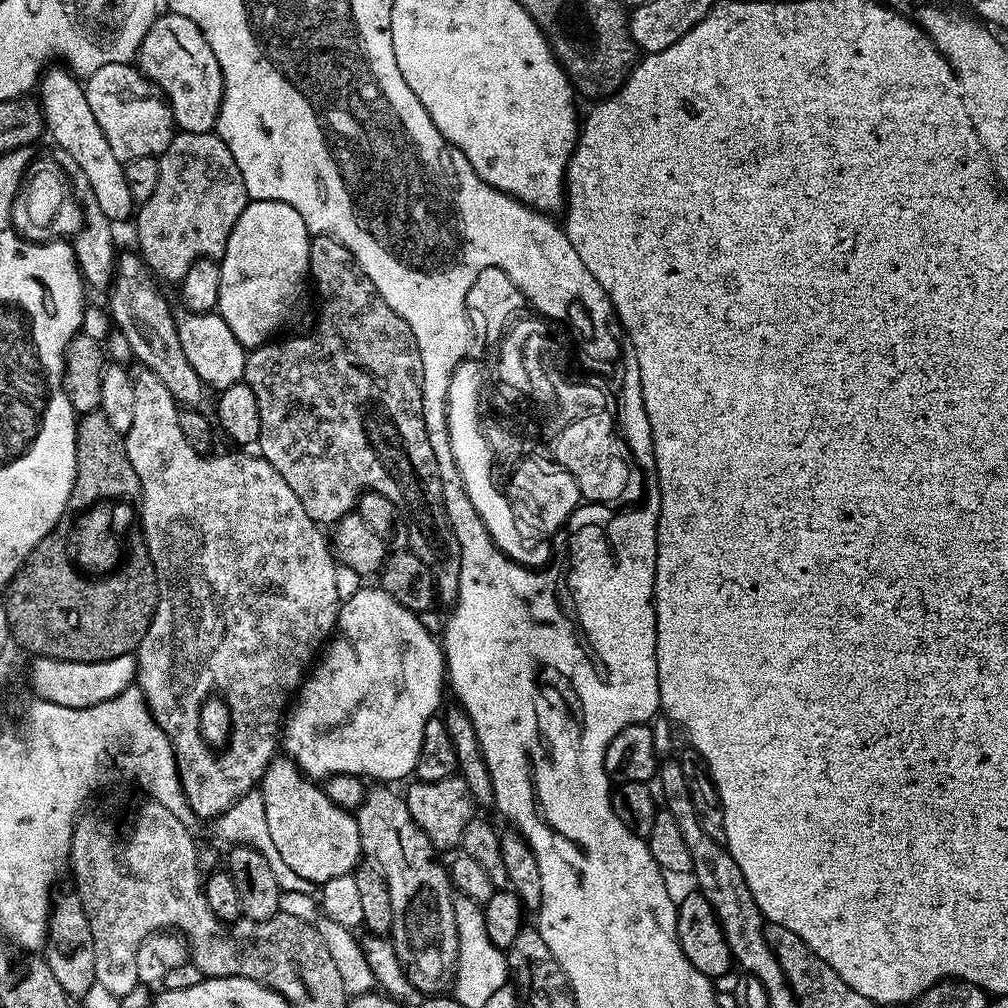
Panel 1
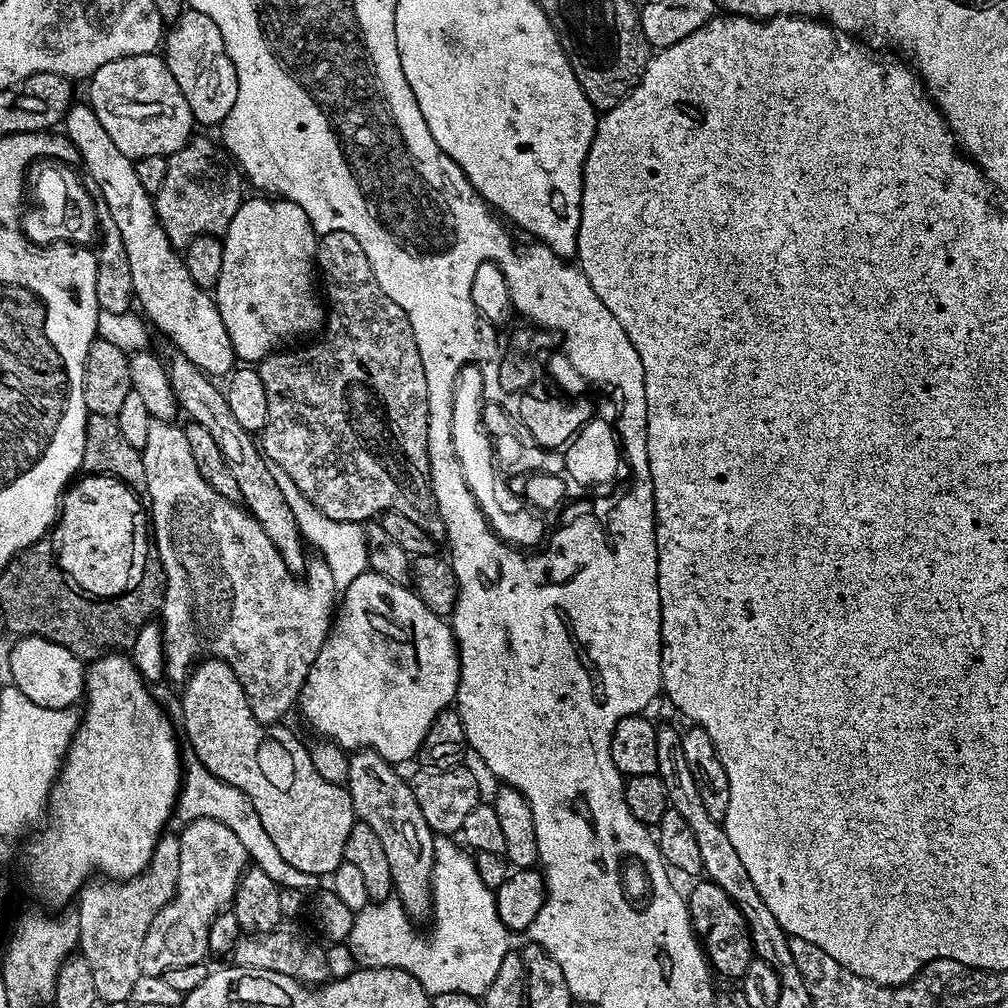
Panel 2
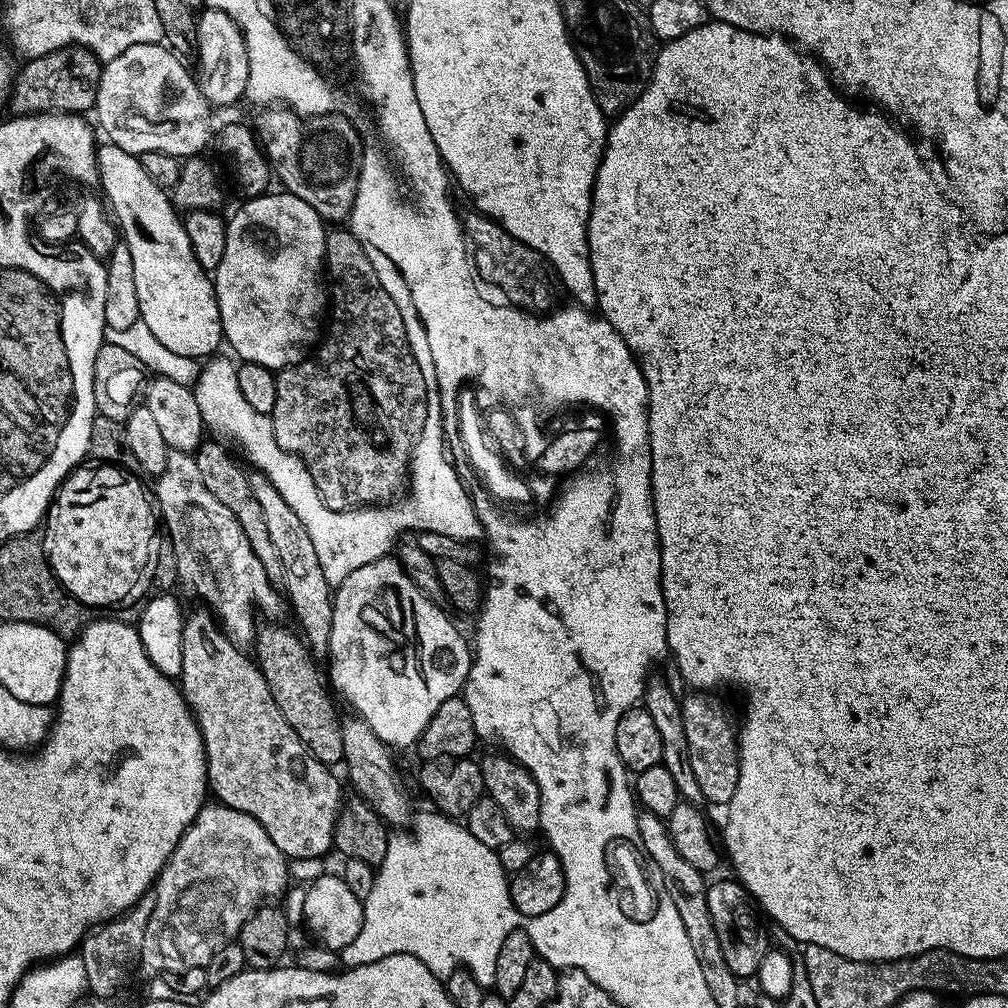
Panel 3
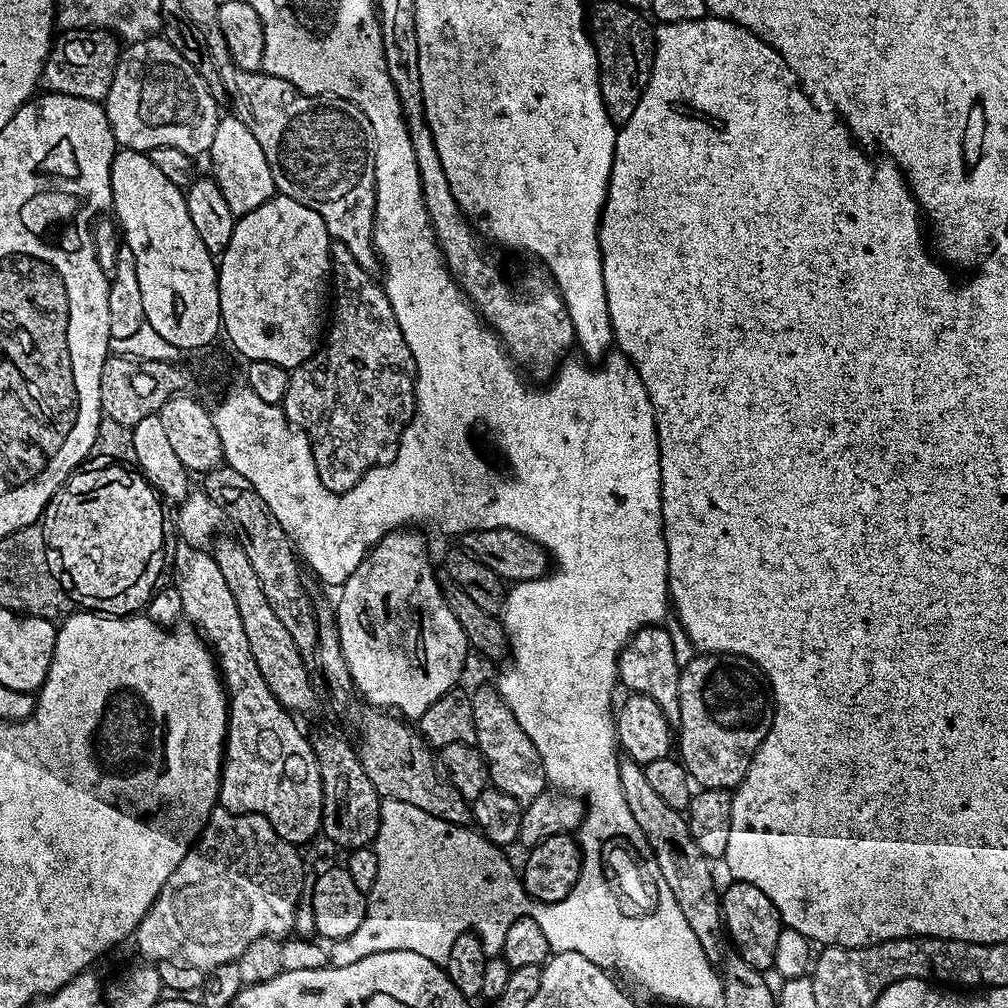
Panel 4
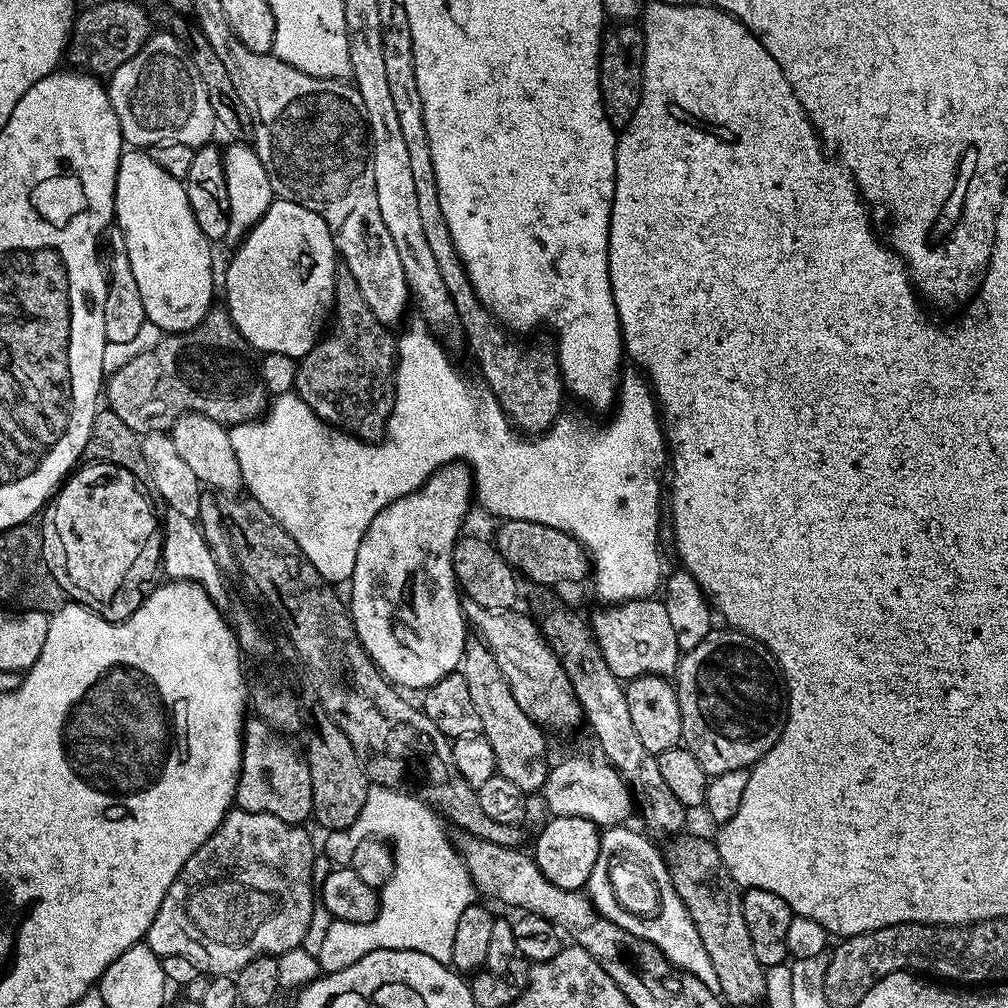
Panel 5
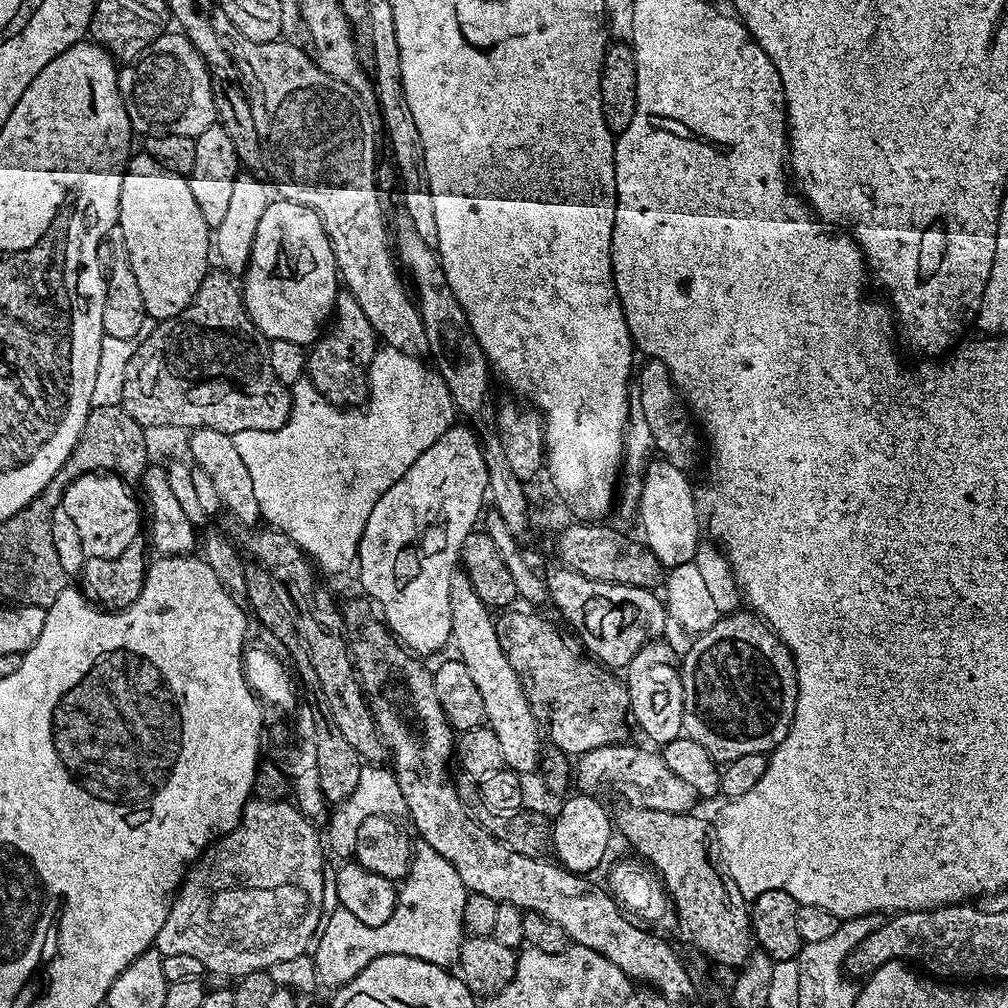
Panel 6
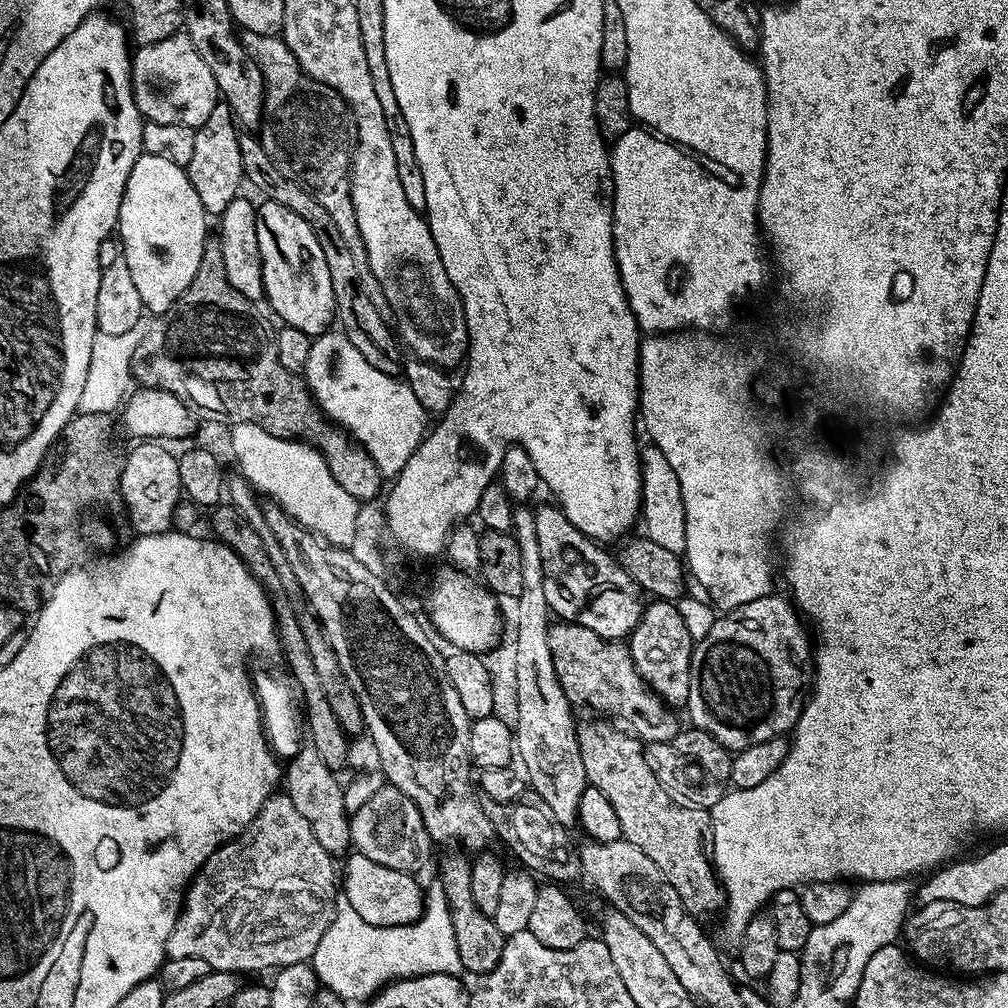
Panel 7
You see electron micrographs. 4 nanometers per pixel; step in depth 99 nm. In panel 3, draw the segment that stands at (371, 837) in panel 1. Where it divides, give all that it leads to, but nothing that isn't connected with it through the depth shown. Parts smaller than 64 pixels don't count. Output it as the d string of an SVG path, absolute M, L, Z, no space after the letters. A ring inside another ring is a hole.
M352 714L341 719L342 726L342 761L343 767L348 767L348 780L352 783L352 788L357 797L365 800L372 809L377 812L385 825L393 829L400 830L411 821L414 815L414 807L408 801L408 792L400 782L400 776L396 773L396 764L392 761L393 753L387 744L378 738L366 726L366 722L359 716ZM392 755L392 756L391 756ZM393 824L393 825L392 825Z

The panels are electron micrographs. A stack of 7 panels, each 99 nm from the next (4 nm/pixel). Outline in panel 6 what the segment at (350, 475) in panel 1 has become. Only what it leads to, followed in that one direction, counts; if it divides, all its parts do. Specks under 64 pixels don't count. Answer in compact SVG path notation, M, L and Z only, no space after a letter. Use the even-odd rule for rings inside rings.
M346 290L337 291L334 319L308 352L306 378L314 382L318 394L326 397L331 404L363 405L368 399L370 362L377 351L378 337L374 326L370 326L370 318L362 314L362 306L358 306L358 302Z

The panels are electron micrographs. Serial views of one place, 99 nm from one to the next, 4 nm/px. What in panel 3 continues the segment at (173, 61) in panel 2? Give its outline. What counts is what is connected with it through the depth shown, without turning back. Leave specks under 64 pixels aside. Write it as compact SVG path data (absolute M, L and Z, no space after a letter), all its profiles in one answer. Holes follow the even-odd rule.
M205 7L197 15L195 60L194 76L209 104L220 109L234 103L235 100L245 99L244 91L250 74L246 42L244 31L236 25L234 18L230 18L230 14L217 8Z

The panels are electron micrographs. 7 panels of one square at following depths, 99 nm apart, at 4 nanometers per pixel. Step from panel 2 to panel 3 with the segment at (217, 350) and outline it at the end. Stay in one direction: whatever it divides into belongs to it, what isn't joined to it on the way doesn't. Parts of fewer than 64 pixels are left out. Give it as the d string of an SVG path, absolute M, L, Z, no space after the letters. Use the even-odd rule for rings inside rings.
M111 142L101 143L97 147L96 174L98 188L104 193L107 207L120 219L120 228L124 231L122 242L130 246L140 318L146 322L146 326L150 326L154 338L158 338L158 342L162 342L162 346L173 354L208 358L219 353L224 331L216 301L214 280L209 273L202 270L202 266L198 266L198 258L194 258L194 246L190 246L190 234L186 234L181 213L173 204L171 195L162 186L158 186L158 182L154 182L154 178L150 178L146 170L142 170L139 156L131 156Z

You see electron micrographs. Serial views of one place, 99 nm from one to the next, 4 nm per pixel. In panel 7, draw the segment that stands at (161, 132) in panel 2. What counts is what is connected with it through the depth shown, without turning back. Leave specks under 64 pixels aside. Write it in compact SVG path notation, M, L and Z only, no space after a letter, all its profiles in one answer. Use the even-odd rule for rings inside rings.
M177 34L162 38L162 42L139 45L131 57L132 93L145 121L197 129L210 118L210 110L218 103L214 74L210 74L210 66L202 62L202 54L194 50L188 35Z

